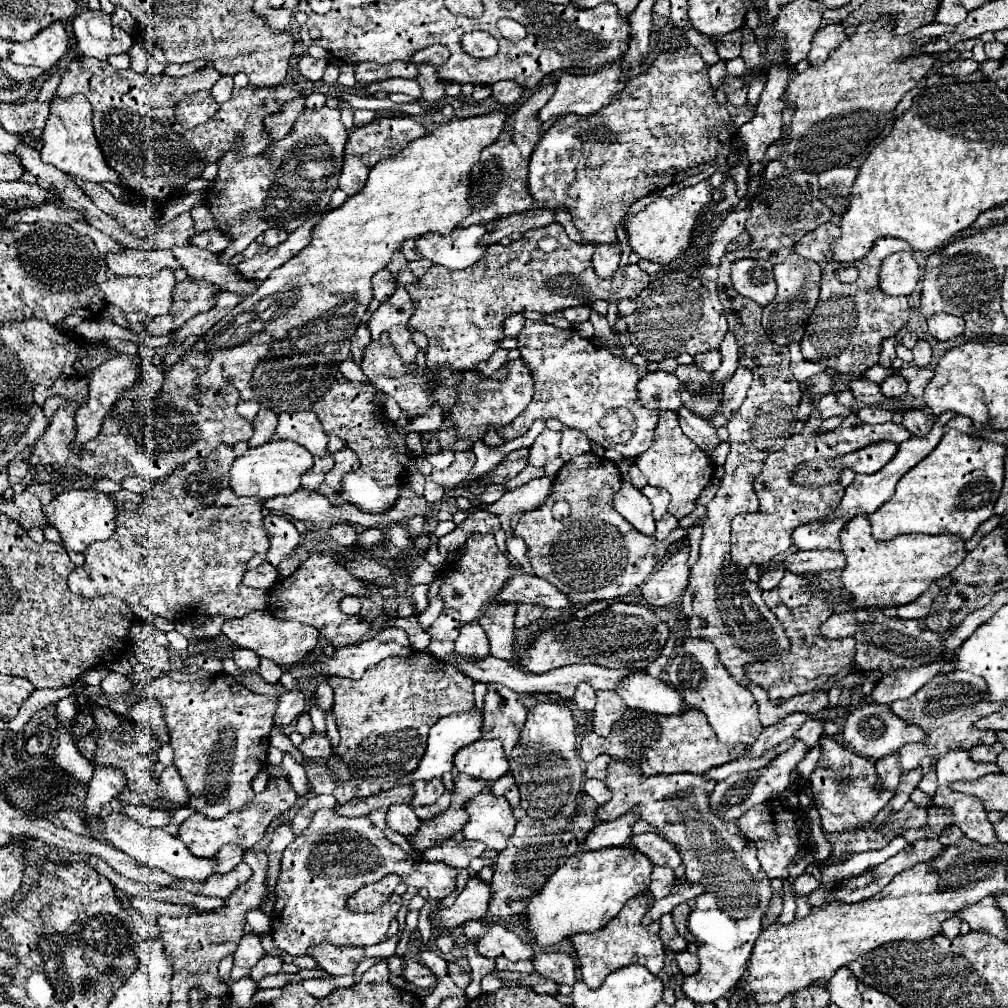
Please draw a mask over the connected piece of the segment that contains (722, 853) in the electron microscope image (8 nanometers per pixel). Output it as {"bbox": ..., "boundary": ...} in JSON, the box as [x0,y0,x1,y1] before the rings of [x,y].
{"bbox":[598,762,772,1004],"boundary":[[[610,762],[606,784],[614,796],[608,804],[598,808],[600,820],[602,822],[616,820],[622,814],[626,814],[628,810],[632,810],[634,806],[638,806],[642,820],[646,820],[648,824],[662,830],[662,836],[670,844],[674,844],[674,848],[680,852],[682,864],[686,866],[686,880],[706,886],[706,892],[700,894],[700,898],[696,900],[696,908],[688,916],[688,930],[698,940],[700,970],[694,976],[684,978],[682,990],[696,1004],[714,1002],[716,998],[724,996],[730,988],[734,988],[738,984],[740,976],[744,974],[744,968],[748,966],[754,942],[762,930],[760,922],[768,908],[768,898],[772,896],[770,880],[768,880],[768,876],[764,876],[764,870],[760,868],[760,862],[756,858],[756,848],[752,848],[752,844],[748,844],[748,840],[744,840],[740,836],[736,822],[728,824],[728,822],[716,820],[716,816],[712,816],[712,810],[708,808],[708,794],[712,792],[712,786],[716,782],[706,782],[702,776],[676,774],[676,776],[642,778],[640,772],[636,772],[636,768],[628,768],[628,764]]]}

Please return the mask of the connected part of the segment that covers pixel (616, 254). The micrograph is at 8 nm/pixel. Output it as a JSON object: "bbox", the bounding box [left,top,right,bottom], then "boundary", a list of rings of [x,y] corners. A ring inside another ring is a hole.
{"bbox":[592,244,622,278],"boundary":[[[598,244],[596,254],[592,258],[594,270],[600,278],[610,278],[618,270],[622,250],[618,244]]]}

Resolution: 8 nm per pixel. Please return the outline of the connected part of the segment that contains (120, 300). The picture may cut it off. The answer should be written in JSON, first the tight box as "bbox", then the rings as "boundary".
{"bbox":[100,268,174,318],"boundary":[[[164,268],[154,278],[112,276],[100,284],[100,288],[106,296],[106,302],[118,306],[122,312],[142,310],[154,318],[170,310],[174,284],[174,272]]]}

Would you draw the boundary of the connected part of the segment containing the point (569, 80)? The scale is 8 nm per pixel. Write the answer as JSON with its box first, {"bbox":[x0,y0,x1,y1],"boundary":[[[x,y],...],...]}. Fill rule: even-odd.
{"bbox":[540,62,630,120],"boundary":[[[614,62],[610,66],[604,66],[602,70],[594,72],[594,74],[586,74],[586,76],[576,76],[576,74],[562,74],[558,78],[556,84],[556,92],[550,98],[550,102],[540,110],[540,120],[550,120],[554,116],[562,116],[562,114],[580,114],[580,116],[590,116],[596,114],[600,108],[608,106],[612,100],[616,100],[616,96],[624,90],[624,82],[622,82],[622,74],[628,72],[630,68],[622,66],[622,62]]]}

